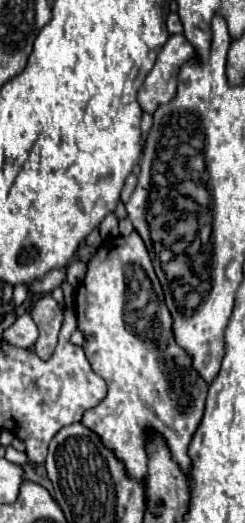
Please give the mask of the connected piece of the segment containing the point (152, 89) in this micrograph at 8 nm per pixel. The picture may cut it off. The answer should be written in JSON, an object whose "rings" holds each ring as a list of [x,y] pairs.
{"rings":[[[183,34],[169,36],[167,44],[157,56],[153,70],[147,74],[141,90],[139,104],[147,114],[153,114],[157,106],[167,104],[177,94],[177,76],[181,66],[193,56],[193,46]]]}

